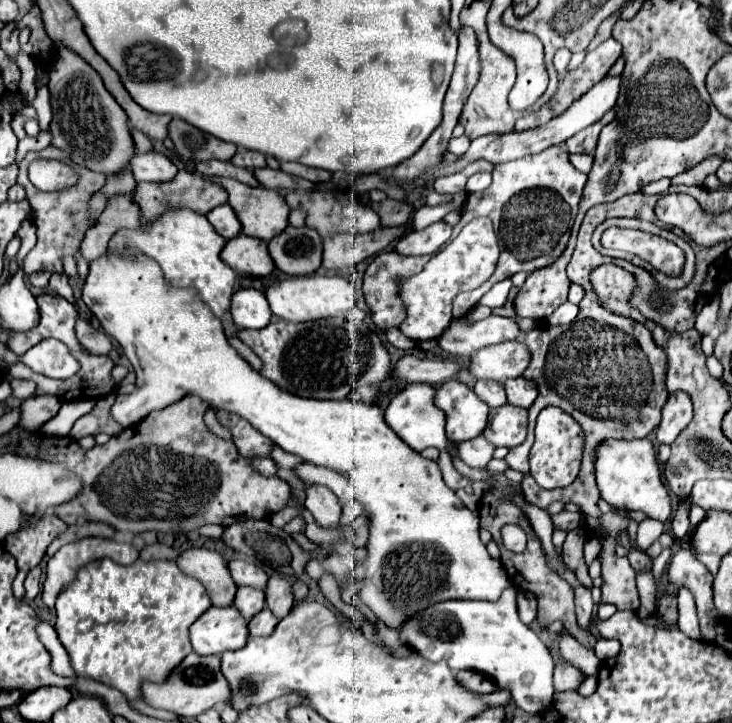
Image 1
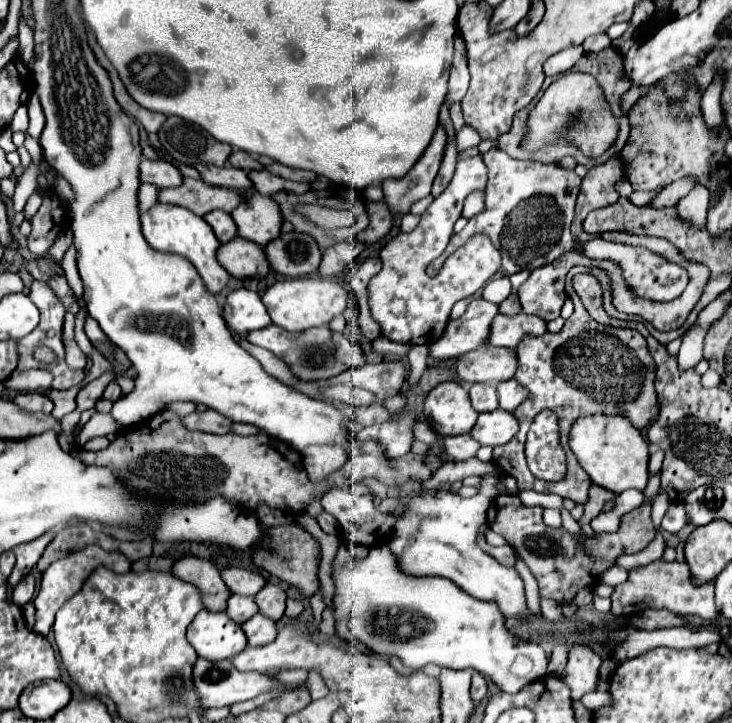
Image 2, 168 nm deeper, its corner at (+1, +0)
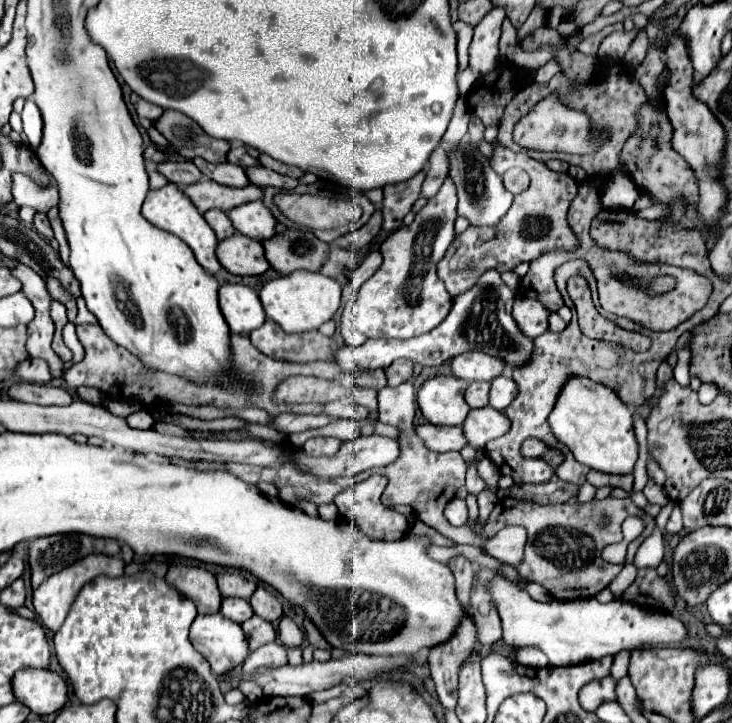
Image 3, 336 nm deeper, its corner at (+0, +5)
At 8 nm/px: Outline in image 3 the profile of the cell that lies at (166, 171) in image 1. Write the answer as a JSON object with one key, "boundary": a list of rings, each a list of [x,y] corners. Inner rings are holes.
{"boundary":[[[183,160],[183,162],[163,162],[163,164],[157,164],[157,170],[173,184],[179,184],[179,186],[187,186],[187,184],[195,184],[203,178],[203,174],[199,172],[199,168],[189,162],[189,160]]]}

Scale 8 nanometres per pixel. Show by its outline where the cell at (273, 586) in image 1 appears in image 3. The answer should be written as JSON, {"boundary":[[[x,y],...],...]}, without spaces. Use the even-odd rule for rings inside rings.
{"boundary":[[[257,588],[249,602],[251,602],[253,612],[257,616],[261,616],[263,620],[267,620],[267,622],[279,620],[283,616],[283,608],[281,608],[279,600],[271,592],[267,592],[265,588]]]}

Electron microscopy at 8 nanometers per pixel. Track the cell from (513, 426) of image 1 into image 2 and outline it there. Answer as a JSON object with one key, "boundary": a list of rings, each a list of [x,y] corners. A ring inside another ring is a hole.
{"boundary":[[[504,409],[480,413],[472,429],[472,437],[480,445],[490,445],[490,447],[508,443],[510,437],[514,437],[516,433],[518,433],[518,419],[514,417],[514,413],[504,411]]]}

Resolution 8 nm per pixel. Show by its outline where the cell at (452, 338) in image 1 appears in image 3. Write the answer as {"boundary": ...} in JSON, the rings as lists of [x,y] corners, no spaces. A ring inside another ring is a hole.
{"boundary":[[[525,296],[515,298],[515,304],[513,304],[515,322],[519,324],[523,334],[527,334],[531,338],[541,336],[549,328],[549,314],[551,312],[547,308],[543,308],[543,304],[539,304],[539,300],[531,300]]]}

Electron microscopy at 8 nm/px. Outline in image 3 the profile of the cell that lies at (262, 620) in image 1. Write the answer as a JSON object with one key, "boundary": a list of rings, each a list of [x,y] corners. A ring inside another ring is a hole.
{"boundary":[[[251,616],[251,618],[245,620],[241,626],[243,626],[245,638],[247,638],[251,650],[257,650],[259,646],[269,644],[269,642],[273,642],[273,640],[277,638],[271,622],[267,622],[267,620],[259,618],[259,616]]]}

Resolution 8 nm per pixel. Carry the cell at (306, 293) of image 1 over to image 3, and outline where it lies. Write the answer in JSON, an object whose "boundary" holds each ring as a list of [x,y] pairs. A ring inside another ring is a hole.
{"boundary":[[[297,270],[289,276],[279,276],[263,284],[259,290],[259,300],[267,318],[275,320],[285,332],[307,332],[317,330],[323,322],[333,318],[341,304],[341,286],[333,278],[327,278],[319,272]]]}

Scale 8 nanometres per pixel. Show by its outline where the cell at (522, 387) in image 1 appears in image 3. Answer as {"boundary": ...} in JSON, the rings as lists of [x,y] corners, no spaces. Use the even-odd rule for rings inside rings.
{"boundary":[[[505,374],[497,376],[491,382],[489,406],[493,406],[495,410],[505,410],[505,404],[515,398],[515,392],[517,392],[517,384],[509,376],[505,376]]]}

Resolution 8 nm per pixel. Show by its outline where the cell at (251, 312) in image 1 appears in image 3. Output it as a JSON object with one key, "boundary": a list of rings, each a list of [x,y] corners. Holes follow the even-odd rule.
{"boundary":[[[223,284],[219,288],[219,308],[233,334],[249,334],[267,318],[257,292],[243,284]]]}

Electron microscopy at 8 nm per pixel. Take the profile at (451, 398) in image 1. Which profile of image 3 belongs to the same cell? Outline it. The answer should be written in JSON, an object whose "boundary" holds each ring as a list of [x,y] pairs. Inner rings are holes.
{"boundary":[[[435,376],[417,392],[417,404],[427,422],[437,426],[461,426],[469,406],[463,398],[465,380],[455,376]]]}

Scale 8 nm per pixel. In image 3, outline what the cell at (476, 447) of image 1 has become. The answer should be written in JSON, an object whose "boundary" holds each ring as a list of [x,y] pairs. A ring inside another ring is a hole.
{"boundary":[[[419,424],[415,426],[417,436],[423,440],[423,444],[433,452],[449,452],[449,450],[461,450],[467,446],[467,440],[463,436],[461,426],[447,426],[439,428],[435,424]]]}

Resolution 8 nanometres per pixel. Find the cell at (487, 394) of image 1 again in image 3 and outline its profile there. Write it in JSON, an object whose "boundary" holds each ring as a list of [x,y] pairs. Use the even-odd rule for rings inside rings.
{"boundary":[[[471,382],[465,390],[465,402],[471,408],[483,408],[489,404],[489,386],[487,382]]]}

